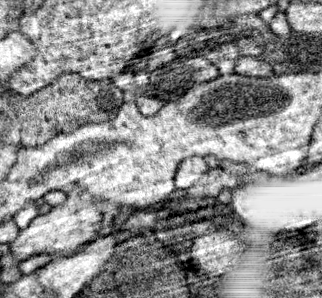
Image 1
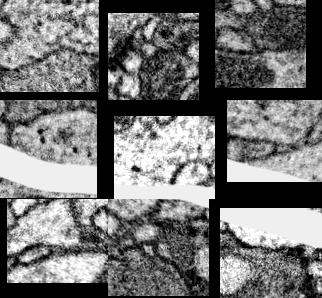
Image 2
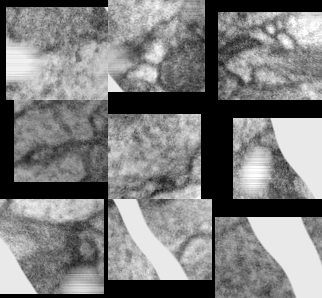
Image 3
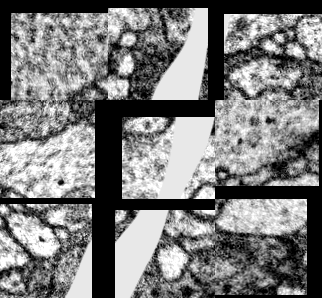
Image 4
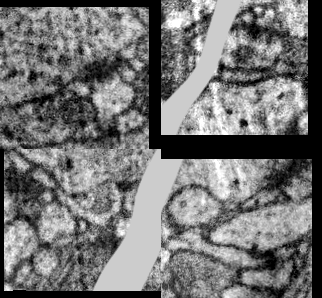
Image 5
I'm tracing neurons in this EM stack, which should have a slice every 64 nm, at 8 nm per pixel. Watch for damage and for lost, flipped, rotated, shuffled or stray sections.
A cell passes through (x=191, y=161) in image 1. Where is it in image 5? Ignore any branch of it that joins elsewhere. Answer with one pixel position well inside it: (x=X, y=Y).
(x=192, y=208)

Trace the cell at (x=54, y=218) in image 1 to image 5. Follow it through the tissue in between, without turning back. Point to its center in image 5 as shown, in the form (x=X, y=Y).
(x=12, y=245)

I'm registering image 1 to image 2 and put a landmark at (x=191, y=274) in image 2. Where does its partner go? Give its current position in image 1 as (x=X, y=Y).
(x=188, y=264)

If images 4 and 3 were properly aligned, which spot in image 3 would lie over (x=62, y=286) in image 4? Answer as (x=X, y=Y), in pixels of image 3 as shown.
(x=95, y=173)

